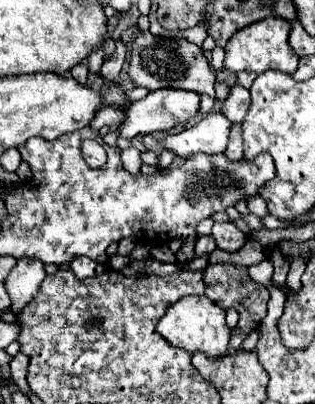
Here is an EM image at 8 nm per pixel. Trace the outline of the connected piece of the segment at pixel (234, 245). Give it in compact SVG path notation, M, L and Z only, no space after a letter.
M215 222L213 224L213 238L215 238L217 246L225 252L237 252L247 242L247 236L231 222Z

